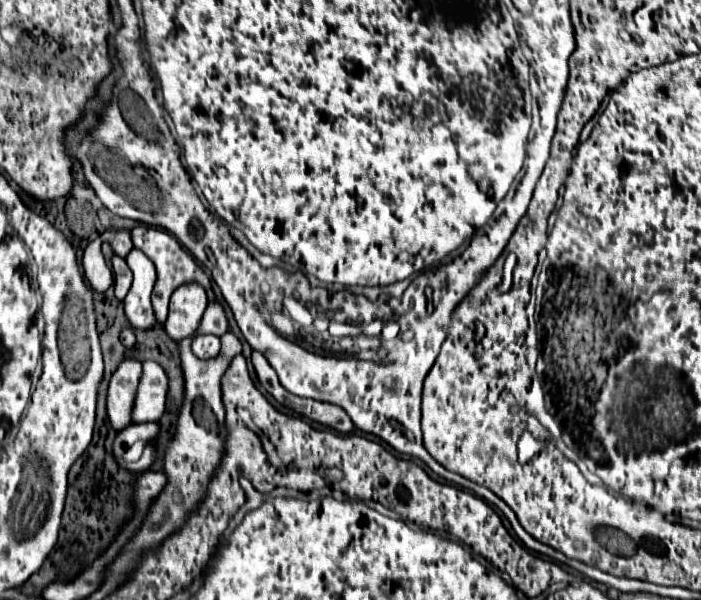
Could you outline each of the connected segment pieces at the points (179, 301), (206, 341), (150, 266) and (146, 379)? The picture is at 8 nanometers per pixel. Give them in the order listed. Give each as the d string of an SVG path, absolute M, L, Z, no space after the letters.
M184 283L171 295L164 329L174 341L182 341L198 331L208 304L206 291L198 283Z
M198 335L192 341L192 353L206 360L212 358L220 349L220 339L216 335Z
M132 249L126 257L126 263L134 273L132 287L122 301L126 319L134 329L151 329L157 324L151 303L157 279L155 265L140 249Z
M144 363L142 385L138 387L132 419L134 423L158 421L166 409L168 375L158 363Z

